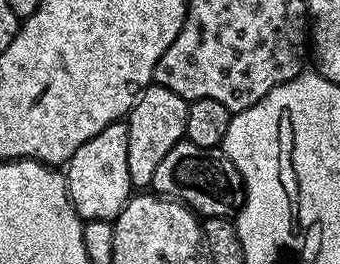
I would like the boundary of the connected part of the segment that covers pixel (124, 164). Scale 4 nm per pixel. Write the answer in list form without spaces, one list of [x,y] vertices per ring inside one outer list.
[[[119,122],[104,126],[96,138],[88,138],[64,165],[68,194],[81,220],[115,221],[130,201],[132,185],[128,178],[128,130]]]

